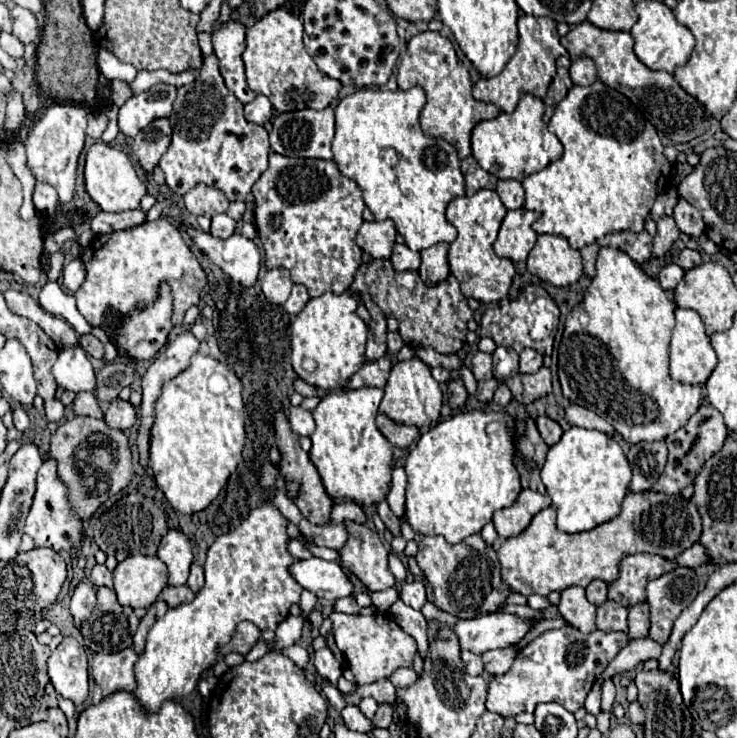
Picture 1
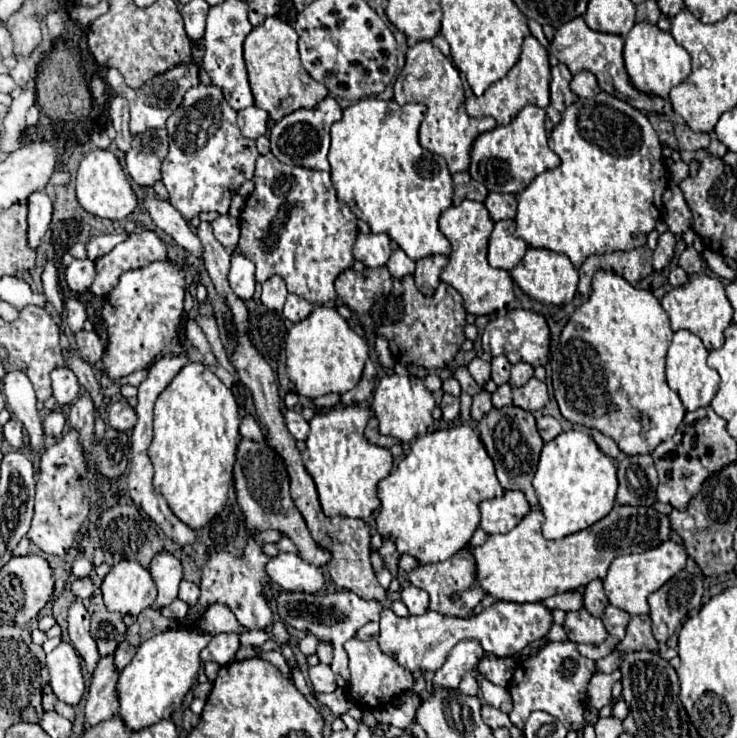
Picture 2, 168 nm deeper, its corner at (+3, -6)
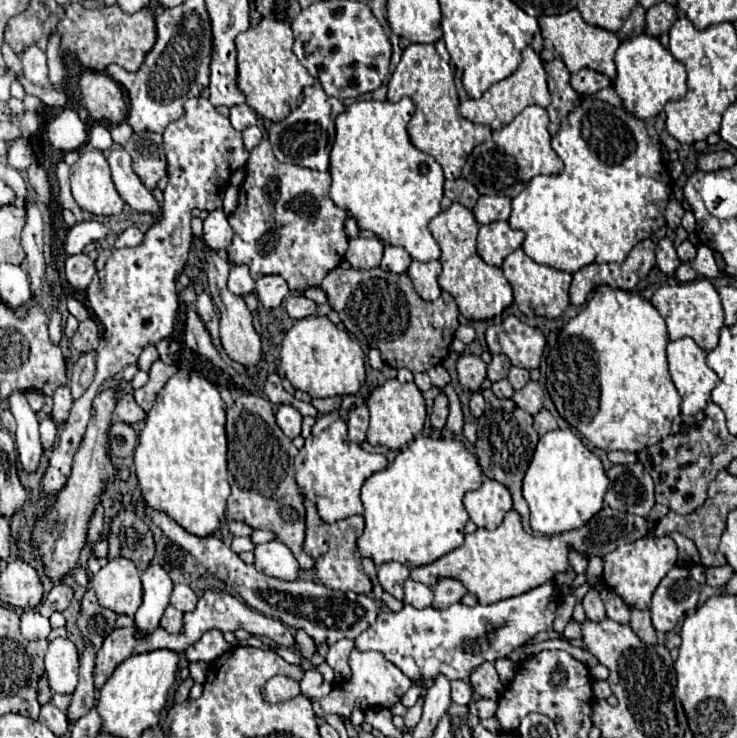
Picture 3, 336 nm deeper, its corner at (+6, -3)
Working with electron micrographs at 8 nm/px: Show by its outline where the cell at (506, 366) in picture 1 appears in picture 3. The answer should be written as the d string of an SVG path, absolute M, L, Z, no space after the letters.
M496 354L492 356L492 362L488 364L488 380L490 382L498 382L502 378L508 376L508 368L510 368L510 360L506 354Z

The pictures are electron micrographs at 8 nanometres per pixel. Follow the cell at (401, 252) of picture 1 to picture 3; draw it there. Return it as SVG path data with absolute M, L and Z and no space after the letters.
M386 246L384 248L384 256L380 262L380 268L386 272L394 272L394 274L404 274L410 266L412 258L404 248L394 248L394 246Z

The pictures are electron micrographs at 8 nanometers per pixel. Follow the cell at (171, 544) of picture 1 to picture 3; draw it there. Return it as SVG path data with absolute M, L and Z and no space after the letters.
M150 564L146 572L142 572L142 592L144 598L134 616L134 630L138 636L148 636L158 628L158 622L170 604L172 580L168 572L158 564Z

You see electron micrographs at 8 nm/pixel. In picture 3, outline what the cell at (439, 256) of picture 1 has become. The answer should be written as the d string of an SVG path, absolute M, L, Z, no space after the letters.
M412 260L408 268L408 276L422 300L436 300L440 296L440 286L438 286L438 274L440 274L440 262L418 262Z

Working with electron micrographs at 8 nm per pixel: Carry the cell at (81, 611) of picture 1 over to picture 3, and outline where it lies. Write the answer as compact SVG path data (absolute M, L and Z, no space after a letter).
M86 642L82 658L80 658L80 682L72 694L72 702L66 710L68 720L76 722L82 718L92 706L94 706L94 680L92 680L92 670L94 670L94 646Z

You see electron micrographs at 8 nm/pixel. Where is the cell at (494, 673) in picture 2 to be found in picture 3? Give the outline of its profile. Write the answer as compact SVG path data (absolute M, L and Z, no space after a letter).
M484 662L480 668L476 668L472 672L470 684L478 696L490 698L490 700L498 700L502 690L504 690L494 664L490 664L490 662Z

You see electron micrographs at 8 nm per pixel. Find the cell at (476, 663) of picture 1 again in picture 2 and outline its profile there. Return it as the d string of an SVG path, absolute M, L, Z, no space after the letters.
M467 671L467 673L463 675L463 679L461 679L459 689L461 689L463 693L467 693L467 695L477 695L477 693L479 693L479 683L477 683L477 677L475 677L471 671Z

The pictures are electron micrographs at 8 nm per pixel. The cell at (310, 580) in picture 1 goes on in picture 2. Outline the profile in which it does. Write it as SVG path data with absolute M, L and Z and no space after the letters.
M279 553L267 563L267 575L283 591L303 591L303 593L323 593L325 577L321 567L305 563L295 553Z

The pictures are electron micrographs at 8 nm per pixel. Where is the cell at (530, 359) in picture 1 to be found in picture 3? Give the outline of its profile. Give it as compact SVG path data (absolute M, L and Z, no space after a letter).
M512 366L510 372L508 372L508 380L512 384L514 390L520 390L526 386L526 382L530 380L530 372L526 368L518 368L518 366Z

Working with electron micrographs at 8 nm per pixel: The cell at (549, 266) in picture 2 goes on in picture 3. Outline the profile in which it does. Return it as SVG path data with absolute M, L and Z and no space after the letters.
M514 250L502 264L504 276L510 282L514 290L514 300L522 314L526 316L544 316L544 318L558 318L570 304L568 300L568 288L572 282L572 276L568 272L544 266L528 258L522 250Z

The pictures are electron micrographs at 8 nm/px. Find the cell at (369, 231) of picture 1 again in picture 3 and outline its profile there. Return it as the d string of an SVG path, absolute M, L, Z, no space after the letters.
M352 238L348 242L348 250L344 258L350 262L354 270L370 270L380 264L382 250L384 244L376 238Z

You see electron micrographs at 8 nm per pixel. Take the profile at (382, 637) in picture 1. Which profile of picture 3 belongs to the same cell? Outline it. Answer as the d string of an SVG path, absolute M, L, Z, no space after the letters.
M352 650L348 656L348 664L352 668L352 676L348 682L344 682L340 688L344 692L330 692L330 696L326 696L320 704L314 704L314 710L318 714L318 718L326 716L328 712L336 712L342 718L348 720L350 710L368 710L368 708L392 708L394 704L400 702L400 698L408 692L408 688L412 686L412 680L408 676L404 676L394 664L390 664L382 654L378 652L358 652Z

